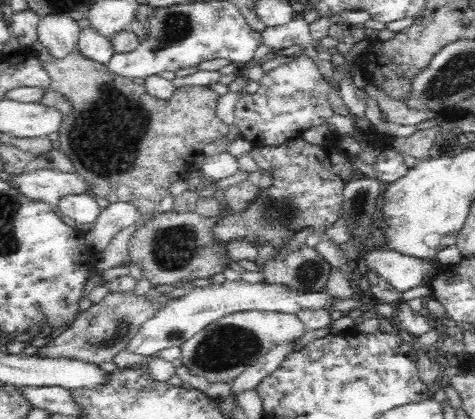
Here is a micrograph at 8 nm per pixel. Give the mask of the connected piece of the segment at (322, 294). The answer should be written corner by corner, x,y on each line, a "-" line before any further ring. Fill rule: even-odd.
243,280
239,282
226,281
223,284
210,284
206,287
193,287
185,295
166,302
161,308
155,310
154,315
150,317
138,330
138,334
131,340
127,350
135,352
141,356
153,356
167,350
167,348
180,348
185,342
200,334
203,330
213,326
215,322
220,321
223,317
239,312
259,311
259,312
275,312
283,314
301,314
304,312
319,312
319,310
329,310
335,308
339,302
343,302
343,296
335,296
333,292
329,292
326,286
316,291
302,291
293,287
283,286
279,284
265,283
247,283

